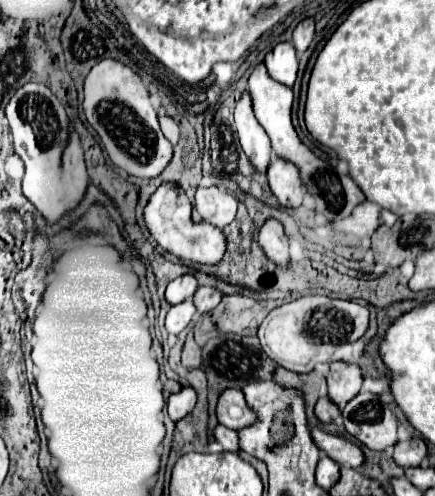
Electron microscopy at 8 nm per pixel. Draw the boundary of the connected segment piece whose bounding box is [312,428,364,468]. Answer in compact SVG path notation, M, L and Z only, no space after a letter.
M312 428L312 440L320 448L320 452L330 456L340 466L360 468L362 462L364 462L362 450L356 444L352 444L352 442L348 442L344 438L338 438L338 436L332 436L328 432L322 432L320 428Z

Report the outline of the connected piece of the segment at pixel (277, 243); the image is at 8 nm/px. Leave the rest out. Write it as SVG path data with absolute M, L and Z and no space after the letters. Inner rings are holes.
M268 220L258 234L258 244L264 250L266 258L274 262L280 268L286 268L290 264L290 254L288 254L288 238L284 234L284 228L278 220Z

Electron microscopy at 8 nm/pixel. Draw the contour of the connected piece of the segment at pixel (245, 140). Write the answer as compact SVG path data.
M248 92L238 100L234 118L236 118L240 144L248 156L248 160L254 162L254 168L258 168L258 172L266 174L266 168L270 166L270 160L272 160L272 148L270 148L270 140L268 140L266 132L254 118Z

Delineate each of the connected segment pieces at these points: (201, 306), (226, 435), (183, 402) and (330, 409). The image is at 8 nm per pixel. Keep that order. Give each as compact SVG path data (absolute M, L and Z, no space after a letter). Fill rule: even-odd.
M200 286L192 298L198 314L206 314L206 312L214 310L220 304L220 300L222 300L222 294L210 286Z
M216 426L214 436L216 436L216 440L224 446L224 450L228 450L228 452L238 452L238 450L240 450L238 432L234 432L234 430L226 428L226 426Z
M184 386L178 394L172 394L168 398L168 416L178 422L184 416L188 416L196 406L196 392L190 386Z
M324 396L324 398L318 400L314 412L316 412L318 420L324 422L324 424L330 424L330 422L334 422L334 420L340 416L340 408L338 408L336 404L332 404L332 402L328 400L328 396Z

